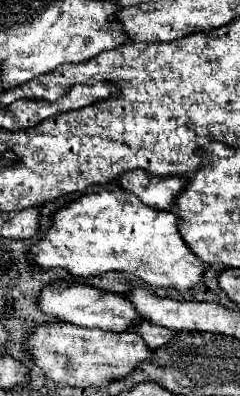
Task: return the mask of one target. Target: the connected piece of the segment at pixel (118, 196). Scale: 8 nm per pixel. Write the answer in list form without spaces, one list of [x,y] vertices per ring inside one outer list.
[[[126,189],[88,193],[68,203],[60,211],[56,211],[54,225],[48,229],[44,239],[40,239],[38,245],[30,249],[28,259],[42,269],[62,267],[76,277],[96,277],[108,271],[132,273],[152,287],[176,289],[180,293],[186,293],[194,285],[204,281],[206,265],[200,261],[200,257],[194,257],[192,249],[180,237],[178,225],[180,225],[180,217],[176,217],[176,213],[152,209],[150,205],[144,205],[136,195],[128,193]]]

